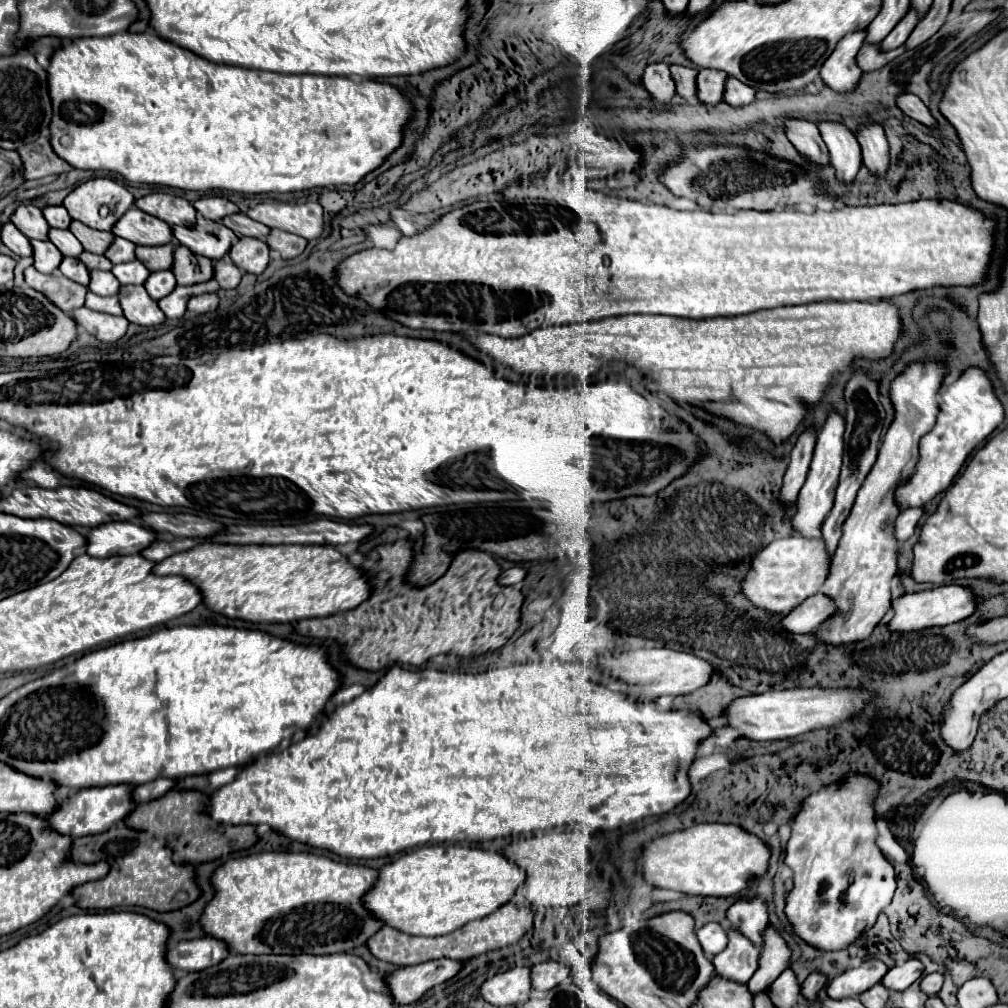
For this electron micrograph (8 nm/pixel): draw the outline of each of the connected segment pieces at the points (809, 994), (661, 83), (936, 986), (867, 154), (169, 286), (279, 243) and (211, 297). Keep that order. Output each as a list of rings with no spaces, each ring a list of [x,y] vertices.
[[[811,972],[811,974],[807,976],[807,980],[803,982],[803,988],[801,988],[803,998],[815,1000],[815,994],[825,986],[825,982],[827,982],[827,978],[825,978],[821,972]]]
[[[665,62],[649,64],[643,72],[641,82],[647,88],[647,92],[661,102],[669,102],[675,96],[675,82],[673,82],[673,78],[669,74],[669,66]]]
[[[927,974],[927,976],[921,980],[921,990],[923,990],[927,996],[935,996],[935,994],[941,990],[943,980],[945,980],[943,974]]]
[[[859,122],[857,138],[863,150],[863,164],[873,174],[885,174],[889,166],[889,144],[885,138],[885,130],[877,122]]]
[[[163,270],[159,274],[149,274],[147,282],[143,284],[147,294],[153,298],[153,300],[161,300],[163,296],[167,296],[173,288],[175,288],[175,276],[171,270]]]
[[[271,230],[271,234],[267,236],[267,244],[271,250],[279,252],[279,256],[283,260],[289,260],[289,258],[295,258],[299,256],[305,246],[307,246],[307,240],[301,238],[301,236],[295,236],[291,232],[285,232],[285,230]]]
[[[199,294],[195,298],[189,300],[189,312],[193,314],[205,314],[205,312],[213,312],[219,304],[219,298],[217,294]]]

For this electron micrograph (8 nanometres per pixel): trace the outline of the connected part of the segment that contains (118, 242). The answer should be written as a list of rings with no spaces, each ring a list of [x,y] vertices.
[[[115,238],[111,242],[111,246],[107,248],[105,256],[113,262],[113,264],[119,264],[119,262],[125,262],[125,260],[119,260],[119,258],[127,258],[129,262],[135,260],[135,244],[129,242],[129,240],[123,240],[123,238]]]

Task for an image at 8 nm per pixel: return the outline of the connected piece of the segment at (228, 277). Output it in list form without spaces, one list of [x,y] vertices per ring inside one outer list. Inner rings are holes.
[[[217,260],[213,262],[215,274],[213,278],[219,282],[221,288],[235,288],[241,280],[241,270],[231,264],[231,260]]]

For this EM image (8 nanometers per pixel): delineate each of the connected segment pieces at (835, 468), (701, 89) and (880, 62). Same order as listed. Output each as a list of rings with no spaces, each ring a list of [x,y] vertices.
[[[831,414],[817,438],[809,474],[807,474],[807,480],[799,492],[799,498],[797,498],[797,512],[791,518],[793,530],[799,536],[821,538],[821,524],[827,518],[827,514],[831,512],[831,506],[835,500],[835,490],[839,484],[839,470],[841,470],[841,458],[843,458],[843,432],[845,432],[843,418],[839,414]]]
[[[703,68],[699,70],[697,76],[697,98],[705,104],[717,104],[723,100],[723,90],[725,90],[725,78],[721,70],[711,70]]]
[[[863,44],[859,54],[857,54],[857,64],[863,72],[879,70],[887,62],[891,62],[895,56],[899,56],[903,50],[905,50],[905,46],[901,46],[897,50],[891,50],[891,52],[883,52],[883,50],[879,50],[879,44]]]

